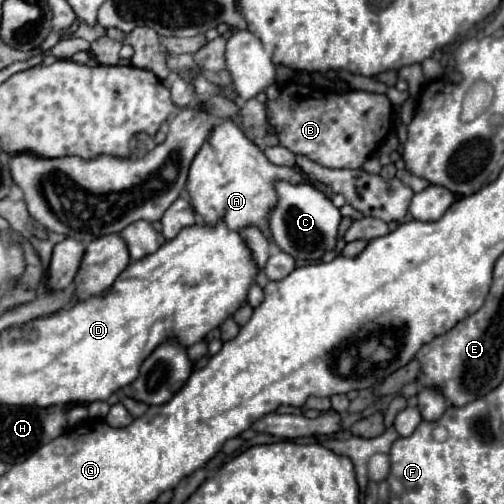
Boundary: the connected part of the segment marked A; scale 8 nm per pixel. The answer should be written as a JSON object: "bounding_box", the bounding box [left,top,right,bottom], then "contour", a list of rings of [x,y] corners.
{"bounding_box":[187,119,309,241],"contour":[[[225,119],[213,129],[213,135],[195,155],[189,169],[187,191],[195,213],[207,225],[213,227],[223,221],[233,231],[241,231],[245,225],[257,225],[271,241],[269,213],[277,207],[277,181],[289,181],[293,185],[309,183],[297,167],[273,165],[231,119]]]}

